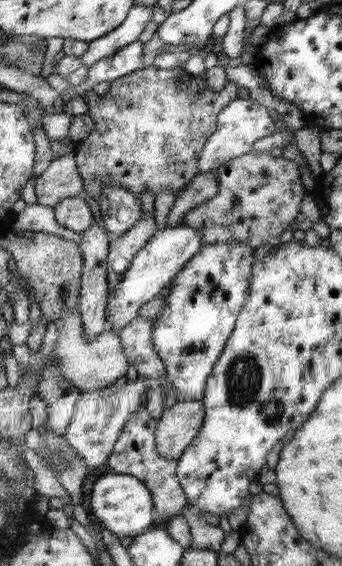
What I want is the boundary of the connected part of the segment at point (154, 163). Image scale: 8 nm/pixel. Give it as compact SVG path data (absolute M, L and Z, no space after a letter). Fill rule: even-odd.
M154 65L149 67L143 67L135 70L135 72L130 72L121 78L116 78L109 88L109 93L105 96L99 96L89 90L83 95L83 99L86 100L88 106L88 113L90 117L94 120L95 128L87 135L85 138L82 138L81 145L77 148L76 155L76 165L79 167L81 178L84 179L84 190L86 190L93 200L98 200L102 196L102 192L108 188L108 186L124 186L135 198L139 198L138 194L140 192L150 192L156 197L159 192L163 190L171 190L176 196L180 192L184 192L190 182L194 180L194 177L198 175L198 162L200 162L200 153L204 150L204 146L208 139L211 138L211 130L216 132L218 129L219 116L222 110L228 106L228 104L238 98L239 86L235 82L227 81L225 88L221 92L211 92L209 88L205 88L205 76L197 77L191 76L183 68L174 68L173 70L165 70L163 68L157 68Z

